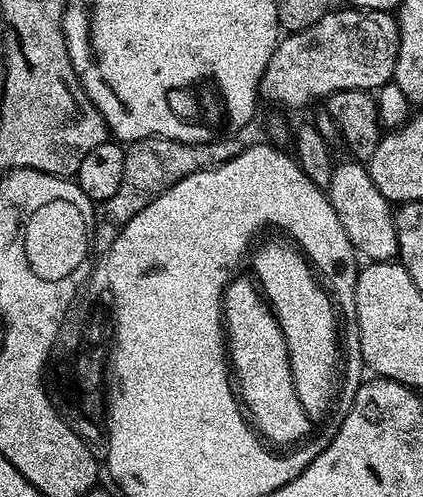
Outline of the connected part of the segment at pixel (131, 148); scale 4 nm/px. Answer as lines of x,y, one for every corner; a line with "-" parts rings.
150,136
144,140
132,140
125,148
125,174
121,174
121,186
113,198
98,201
95,209
95,233
104,244
115,241
119,231
128,224
149,202
153,202
169,186
177,186
181,178
203,168
216,168
219,164
229,162
243,151
244,141
223,140
216,138
205,144
186,144
180,140
170,140
160,136

